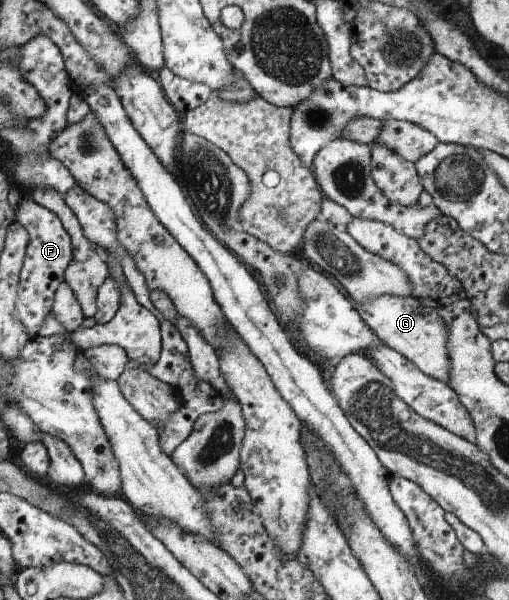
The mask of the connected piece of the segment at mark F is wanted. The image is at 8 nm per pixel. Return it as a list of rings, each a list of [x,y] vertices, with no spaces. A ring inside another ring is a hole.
[[[33,199],[18,204],[17,222],[27,229],[30,235],[26,248],[25,262],[22,264],[19,299],[16,309],[31,338],[42,325],[44,318],[51,315],[57,287],[64,281],[64,272],[72,259],[72,238],[62,225],[61,219],[48,208],[37,204]]]

